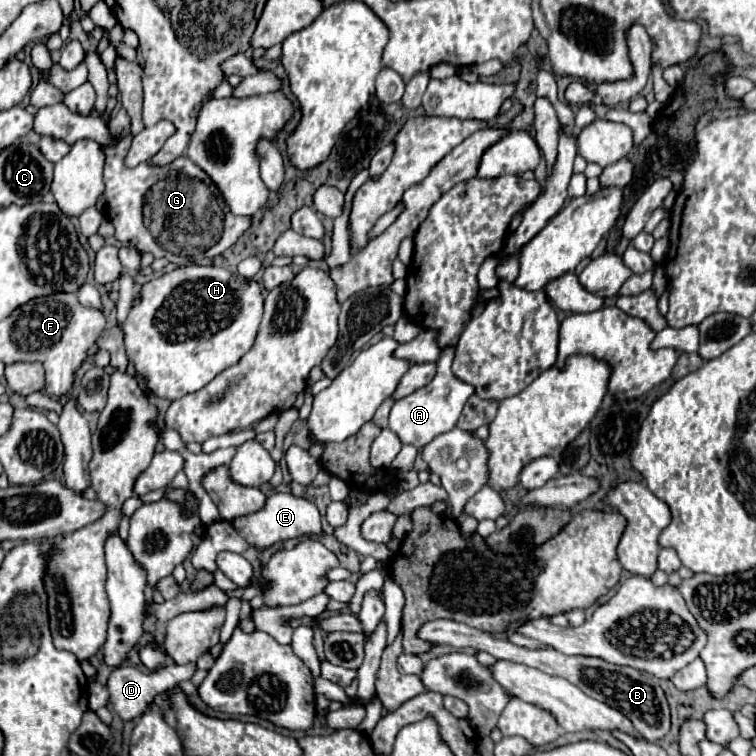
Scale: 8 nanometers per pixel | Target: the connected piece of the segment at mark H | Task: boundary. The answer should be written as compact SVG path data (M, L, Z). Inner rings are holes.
M189 264L163 274L141 288L141 302L131 308L125 320L125 348L137 374L147 380L147 388L161 398L177 400L207 386L223 370L235 366L247 354L259 332L263 318L263 290L259 282L245 280L219 266Z

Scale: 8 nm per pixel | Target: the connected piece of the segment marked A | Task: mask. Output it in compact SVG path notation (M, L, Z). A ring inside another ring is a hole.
M445 346L439 354L439 360L437 360L437 374L435 378L415 390L411 395L397 400L391 408L391 414L389 414L389 428L401 438L403 444L413 444L417 448L423 448L427 446L435 436L451 430L457 426L457 420L461 416L461 410L467 402L467 398L475 392L471 388L471 384L467 382L461 382L453 372L451 372L451 362L453 362L453 356L455 356L455 348L453 346Z

